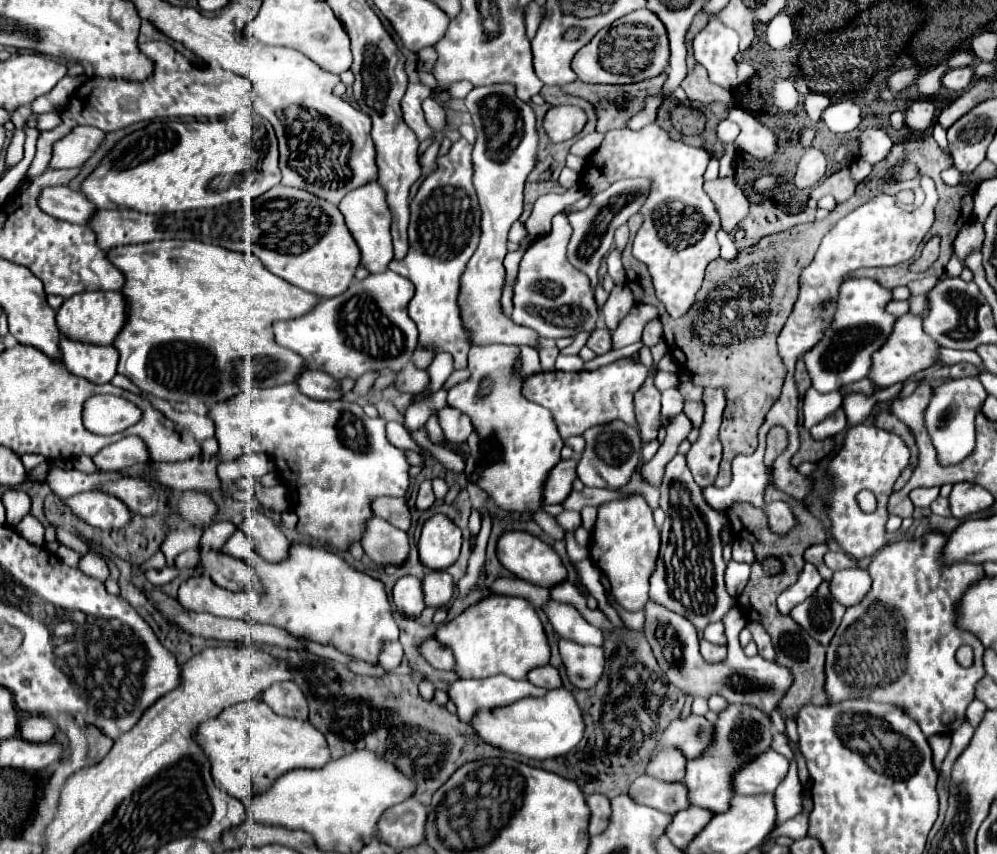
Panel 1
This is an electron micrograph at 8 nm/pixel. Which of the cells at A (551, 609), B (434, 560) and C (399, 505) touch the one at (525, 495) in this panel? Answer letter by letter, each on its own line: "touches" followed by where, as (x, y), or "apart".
A: apart
B: apart
C: apart

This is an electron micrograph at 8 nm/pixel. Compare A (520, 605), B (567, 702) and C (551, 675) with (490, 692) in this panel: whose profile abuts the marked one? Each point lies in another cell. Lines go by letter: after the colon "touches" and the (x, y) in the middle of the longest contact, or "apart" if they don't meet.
A: touches (493, 675)
B: touches (507, 704)
C: touches (536, 684)

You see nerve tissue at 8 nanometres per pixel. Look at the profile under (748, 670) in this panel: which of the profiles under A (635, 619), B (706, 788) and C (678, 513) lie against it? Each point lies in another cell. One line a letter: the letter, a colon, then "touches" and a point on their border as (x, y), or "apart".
A: touches (645, 620)
B: touches (751, 706)
C: touches (674, 613)

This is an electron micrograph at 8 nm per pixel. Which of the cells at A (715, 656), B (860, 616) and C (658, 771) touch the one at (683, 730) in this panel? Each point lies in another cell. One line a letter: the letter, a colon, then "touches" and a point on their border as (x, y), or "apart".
A: apart
B: apart
C: touches (674, 749)

